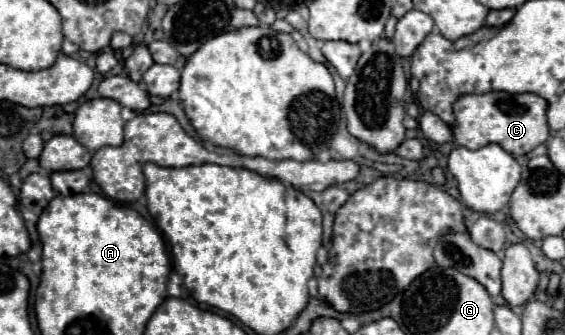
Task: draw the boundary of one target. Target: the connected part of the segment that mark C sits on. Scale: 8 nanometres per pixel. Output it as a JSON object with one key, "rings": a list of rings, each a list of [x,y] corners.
{"rings":[[[483,93],[483,95],[463,95],[455,101],[455,143],[467,149],[479,149],[489,143],[501,145],[513,157],[531,153],[537,145],[549,139],[547,125],[547,101],[535,93]]]}

